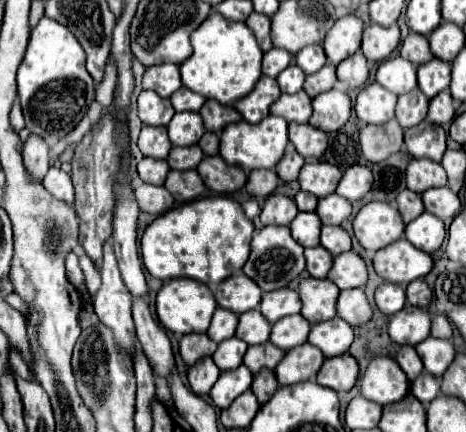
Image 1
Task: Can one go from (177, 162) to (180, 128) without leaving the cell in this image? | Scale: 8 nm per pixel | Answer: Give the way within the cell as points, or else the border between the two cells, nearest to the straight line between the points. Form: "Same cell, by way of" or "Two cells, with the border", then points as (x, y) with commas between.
Two cells, with the border (172, 147), (185, 147), (198, 144)

